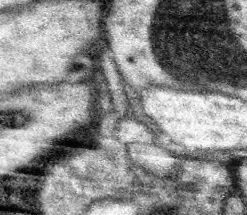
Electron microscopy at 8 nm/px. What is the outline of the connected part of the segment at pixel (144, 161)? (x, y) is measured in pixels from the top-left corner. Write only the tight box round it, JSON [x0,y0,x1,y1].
[130,143,182,178]

